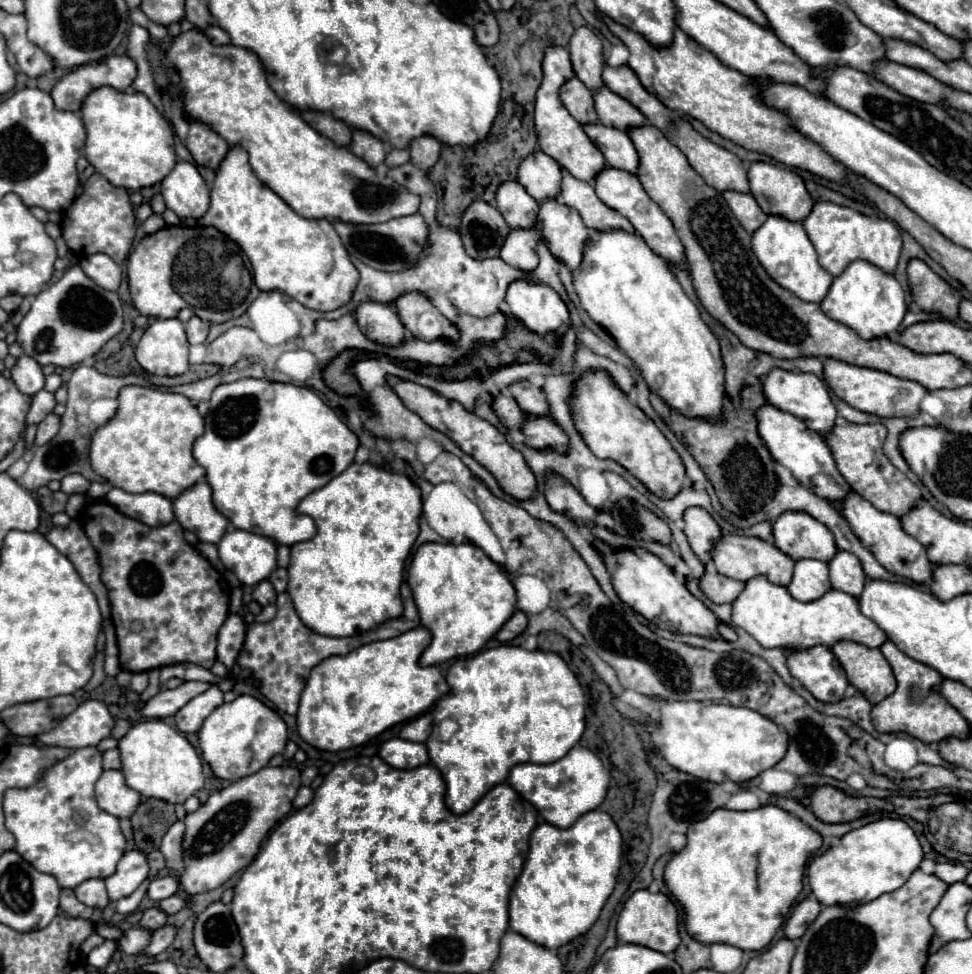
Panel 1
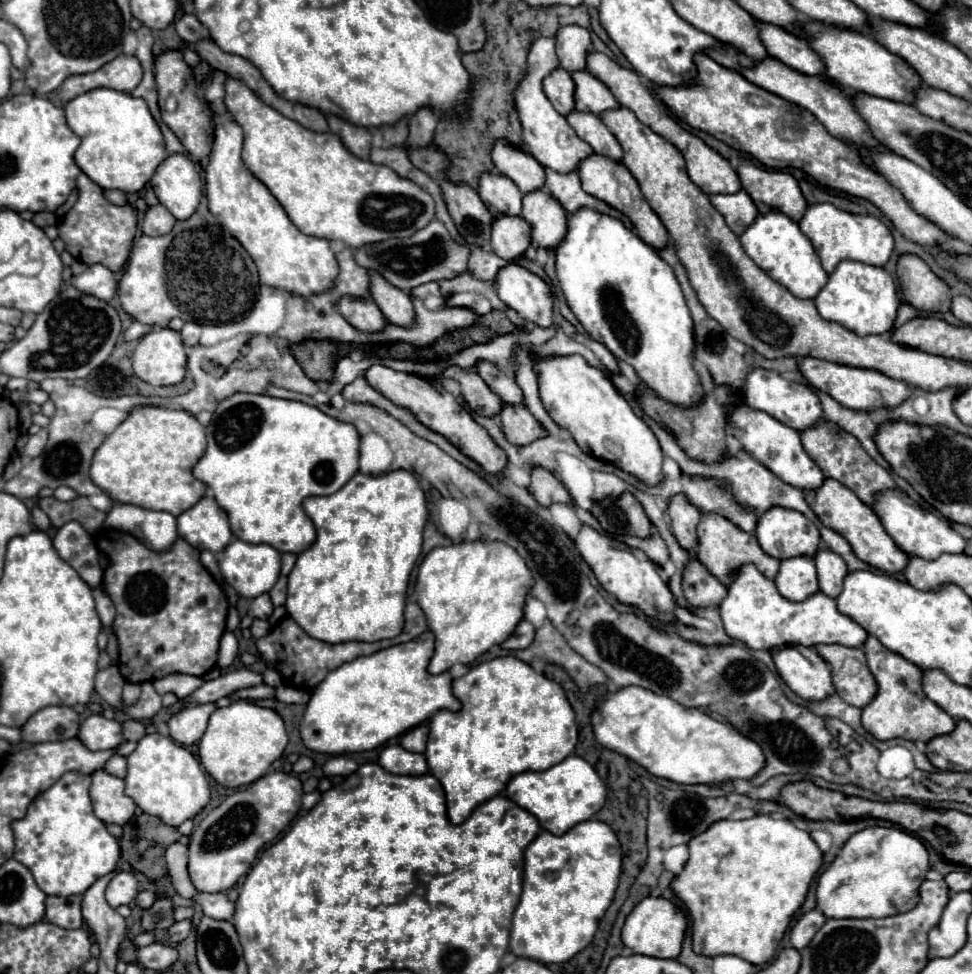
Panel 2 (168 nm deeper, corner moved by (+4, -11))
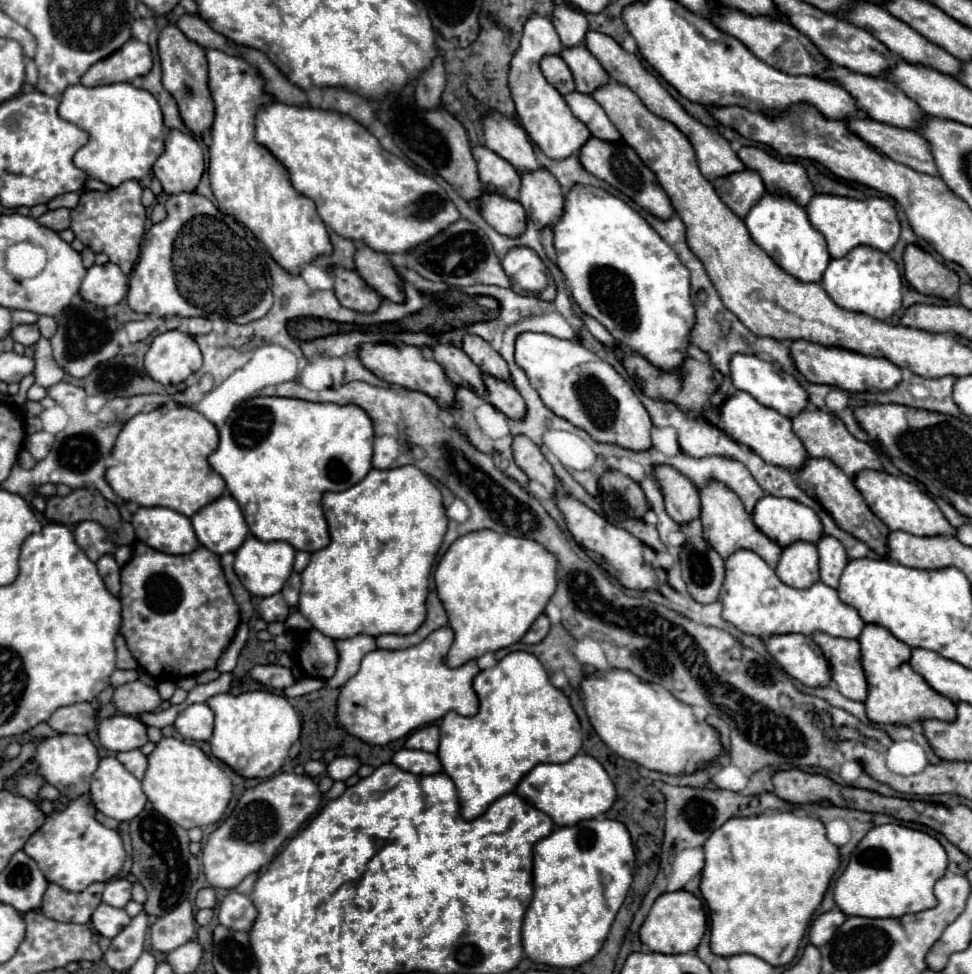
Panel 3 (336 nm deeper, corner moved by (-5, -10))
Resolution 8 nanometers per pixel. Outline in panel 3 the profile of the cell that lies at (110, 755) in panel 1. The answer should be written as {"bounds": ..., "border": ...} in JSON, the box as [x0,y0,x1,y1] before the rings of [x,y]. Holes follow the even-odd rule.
{"bounds":[115,750,147,778],"border":[[[129,750],[129,752],[119,752],[115,754],[115,758],[135,776],[135,778],[143,778],[145,768],[147,768],[147,758],[141,754],[141,750]]]}

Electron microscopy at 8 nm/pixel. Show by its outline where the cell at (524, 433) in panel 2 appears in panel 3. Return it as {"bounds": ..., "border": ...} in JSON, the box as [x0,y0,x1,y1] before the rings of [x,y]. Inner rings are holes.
{"bounds":[483,374,527,420],"border":[[[487,374],[483,378],[485,378],[487,390],[489,390],[487,402],[493,404],[497,410],[501,410],[507,418],[523,420],[527,414],[527,408],[525,408],[521,394],[511,384],[507,384],[503,380],[497,380],[497,378],[487,376]]]}

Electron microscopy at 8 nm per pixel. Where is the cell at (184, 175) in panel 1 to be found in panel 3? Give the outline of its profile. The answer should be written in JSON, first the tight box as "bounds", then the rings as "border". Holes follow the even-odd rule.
{"bounds":[153,130,205,194],"border":[[[169,130],[165,154],[157,158],[153,174],[159,178],[167,194],[195,192],[205,172],[205,156],[193,136]]]}

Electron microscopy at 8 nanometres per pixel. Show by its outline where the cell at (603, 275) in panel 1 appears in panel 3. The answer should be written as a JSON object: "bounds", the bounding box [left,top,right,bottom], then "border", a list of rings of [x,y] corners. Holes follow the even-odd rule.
{"bounds":[553,186,695,372],"border":[[[575,186],[565,194],[565,212],[553,226],[557,266],[571,284],[573,300],[579,308],[601,322],[609,334],[655,368],[673,372],[687,360],[689,336],[695,326],[695,308],[689,296],[689,270],[659,234],[621,198],[593,186]]]}

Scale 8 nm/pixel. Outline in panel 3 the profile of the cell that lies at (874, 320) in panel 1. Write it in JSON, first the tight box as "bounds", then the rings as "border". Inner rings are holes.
{"bounds":[821,246,903,320],"border":[[[857,246],[847,256],[831,260],[823,274],[821,286],[837,306],[843,306],[843,310],[871,314],[871,318],[879,320],[889,320],[901,308],[903,300],[903,280],[897,264],[889,258],[889,254],[869,246]]]}

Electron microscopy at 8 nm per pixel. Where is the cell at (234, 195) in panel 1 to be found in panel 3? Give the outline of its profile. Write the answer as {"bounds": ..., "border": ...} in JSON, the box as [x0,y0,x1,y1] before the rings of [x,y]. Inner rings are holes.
{"bounds":[207,50,333,276],"border":[[[207,50],[207,62],[209,88],[215,102],[207,172],[219,210],[245,224],[283,270],[299,276],[317,256],[331,254],[333,244],[327,226],[315,212],[315,204],[293,190],[285,168],[267,148],[255,142],[255,112],[263,104],[273,102],[273,98],[263,92],[263,80],[243,58]]]}

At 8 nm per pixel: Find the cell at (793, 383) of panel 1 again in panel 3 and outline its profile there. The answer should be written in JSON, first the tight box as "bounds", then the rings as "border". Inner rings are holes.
{"bounds":[731,354,809,418],"border":[[[735,354],[735,358],[731,360],[731,380],[733,380],[733,384],[735,384],[737,390],[743,390],[743,392],[751,394],[757,402],[761,402],[763,406],[769,406],[769,408],[777,410],[779,414],[783,414],[787,418],[795,418],[809,404],[807,390],[791,374],[783,372],[781,368],[777,368],[771,362],[765,362],[759,356]]]}

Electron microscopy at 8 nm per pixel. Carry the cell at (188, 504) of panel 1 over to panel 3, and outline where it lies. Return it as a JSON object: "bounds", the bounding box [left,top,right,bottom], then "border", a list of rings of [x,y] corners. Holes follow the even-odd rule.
{"bounds":[191,494,249,554],"border":[[[223,494],[195,512],[191,524],[199,544],[207,546],[215,554],[235,552],[249,532],[239,504],[229,494]]]}

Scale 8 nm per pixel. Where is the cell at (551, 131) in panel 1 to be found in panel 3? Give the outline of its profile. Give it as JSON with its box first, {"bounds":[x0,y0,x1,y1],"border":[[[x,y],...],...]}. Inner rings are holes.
{"bounds":[509,16,591,160],"border":[[[531,16],[525,24],[521,46],[511,60],[511,72],[509,72],[511,96],[515,100],[517,114],[521,118],[523,128],[529,134],[529,138],[541,148],[541,152],[553,160],[563,160],[573,154],[579,154],[579,150],[591,136],[587,126],[583,126],[583,122],[579,122],[571,114],[563,96],[545,80],[539,68],[539,62],[543,56],[551,56],[551,54],[557,56],[561,54],[561,50],[563,50],[563,44],[559,42],[559,36],[555,34],[551,20],[541,16]]]}

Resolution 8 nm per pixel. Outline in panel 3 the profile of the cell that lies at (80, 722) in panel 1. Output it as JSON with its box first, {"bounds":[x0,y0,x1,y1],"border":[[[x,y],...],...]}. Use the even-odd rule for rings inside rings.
{"bounds":[99,716,147,752],"border":[[[111,716],[99,722],[99,742],[111,752],[135,750],[147,744],[147,726],[135,716]]]}

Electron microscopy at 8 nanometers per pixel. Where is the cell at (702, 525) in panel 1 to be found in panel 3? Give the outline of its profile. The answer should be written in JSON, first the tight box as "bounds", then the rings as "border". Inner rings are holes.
{"bounds":[655,466,701,524],"border":[[[657,466],[655,478],[665,496],[665,510],[677,524],[689,524],[701,514],[701,498],[695,484],[671,466]]]}

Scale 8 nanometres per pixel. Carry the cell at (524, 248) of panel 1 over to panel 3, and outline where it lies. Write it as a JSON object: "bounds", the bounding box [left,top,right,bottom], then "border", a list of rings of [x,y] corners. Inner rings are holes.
{"bounds":[479,194,527,238],"border":[[[483,194],[479,198],[481,216],[489,226],[507,238],[517,238],[527,228],[527,214],[523,206],[515,200],[503,198],[499,194]]]}

